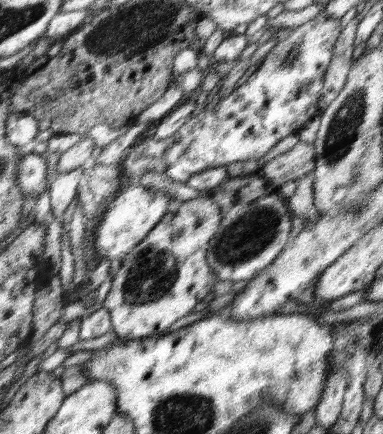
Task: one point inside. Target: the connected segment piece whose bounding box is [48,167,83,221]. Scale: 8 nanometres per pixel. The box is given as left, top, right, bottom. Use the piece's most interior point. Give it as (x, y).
(62, 191)

